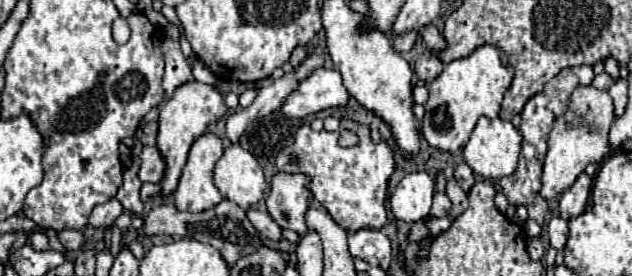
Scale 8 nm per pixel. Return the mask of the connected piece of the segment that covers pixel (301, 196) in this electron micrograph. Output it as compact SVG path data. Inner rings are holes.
M276 172L272 178L270 194L266 196L266 206L272 220L296 232L306 230L306 212L310 208L310 178L306 174L288 174Z

